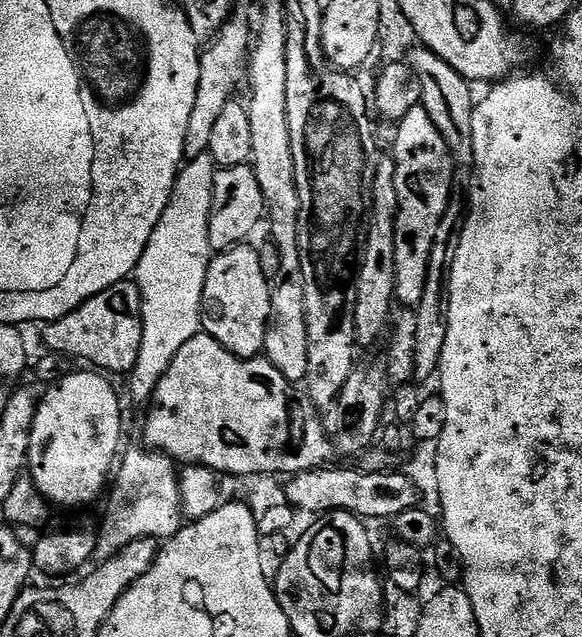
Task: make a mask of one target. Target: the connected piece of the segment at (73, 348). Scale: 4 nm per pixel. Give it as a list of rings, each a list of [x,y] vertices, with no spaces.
[[[133,280],[115,284],[94,298],[88,298],[70,314],[64,314],[62,318],[48,323],[44,330],[46,351],[76,358],[82,363],[94,362],[98,371],[110,375],[124,375],[137,363],[139,344],[143,340],[141,290]]]

